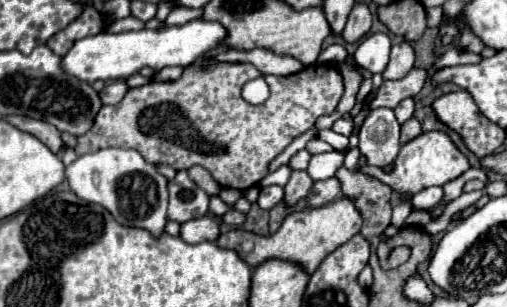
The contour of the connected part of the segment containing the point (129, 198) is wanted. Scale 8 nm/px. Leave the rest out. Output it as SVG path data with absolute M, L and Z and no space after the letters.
M104 148L94 154L78 156L78 160L66 166L66 178L76 196L104 206L122 226L144 228L152 236L160 236L164 232L168 180L152 164L148 164L140 152L126 148Z

